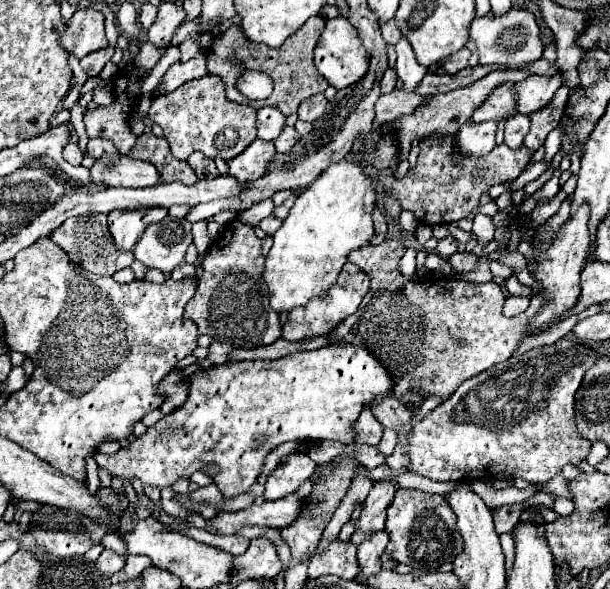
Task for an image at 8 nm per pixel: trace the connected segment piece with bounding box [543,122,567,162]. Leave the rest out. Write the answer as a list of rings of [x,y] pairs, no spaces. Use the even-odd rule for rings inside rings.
[[[560,122],[553,131],[549,133],[544,144],[545,156],[543,162],[549,162],[553,159],[554,155],[559,151],[561,145],[561,136],[564,133],[564,129],[567,122]]]

